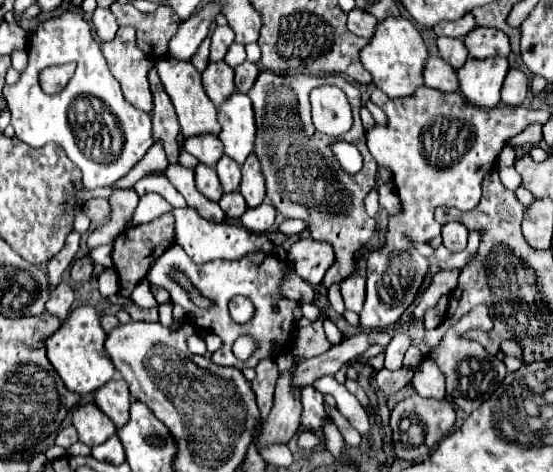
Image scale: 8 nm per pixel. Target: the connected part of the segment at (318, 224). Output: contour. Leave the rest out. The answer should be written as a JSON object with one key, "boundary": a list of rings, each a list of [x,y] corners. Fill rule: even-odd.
{"boundary":[[[263,70],[259,74],[253,88],[249,90],[249,98],[253,102],[255,120],[257,120],[257,140],[255,154],[261,162],[261,170],[267,182],[267,198],[273,202],[275,210],[285,218],[301,218],[309,224],[309,234],[315,240],[323,240],[333,244],[335,248],[335,264],[327,270],[323,278],[323,286],[329,288],[335,282],[345,280],[355,270],[355,252],[363,248],[373,230],[375,220],[365,212],[365,196],[375,186],[377,162],[367,150],[365,144],[365,128],[359,118],[361,110],[361,94],[357,86],[347,82],[343,76],[307,76],[307,74],[273,74],[271,70]],[[323,84],[339,86],[353,108],[353,128],[343,136],[343,140],[353,142],[365,158],[363,170],[359,174],[347,174],[335,162],[329,144],[331,138],[317,132],[311,122],[311,106],[309,92]]]}

